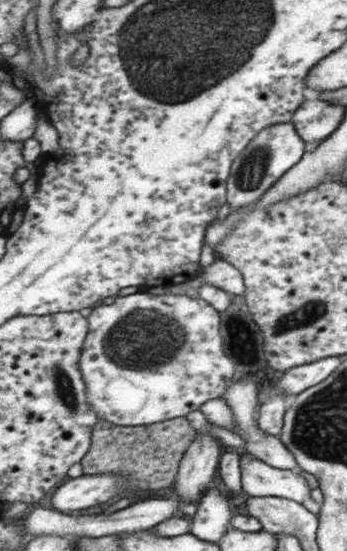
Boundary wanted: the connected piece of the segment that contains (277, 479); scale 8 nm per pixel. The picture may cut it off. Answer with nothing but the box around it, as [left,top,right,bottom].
[239,454,320,515]

